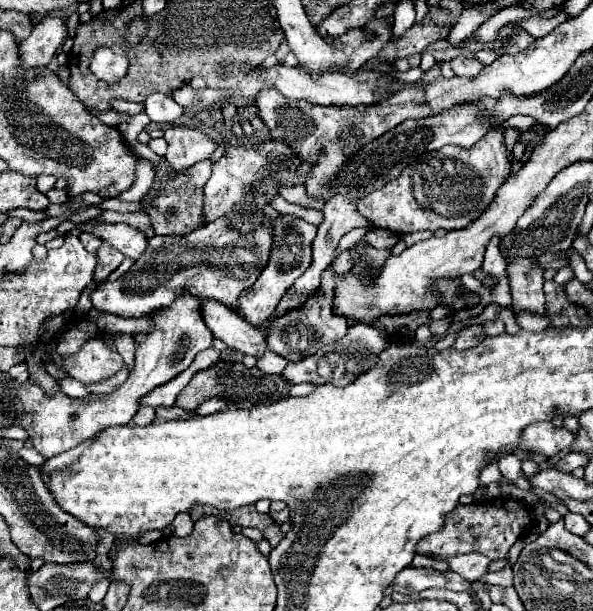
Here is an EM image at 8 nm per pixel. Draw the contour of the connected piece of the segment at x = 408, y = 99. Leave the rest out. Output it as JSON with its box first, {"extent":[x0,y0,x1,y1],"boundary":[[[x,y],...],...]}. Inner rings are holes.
{"extent":[255,85,435,199],"boundary":[[[409,85],[395,93],[393,97],[385,99],[383,103],[369,105],[367,111],[359,109],[347,109],[347,107],[319,107],[315,111],[315,105],[309,101],[291,101],[283,97],[281,93],[275,93],[275,87],[263,87],[261,93],[255,99],[261,119],[265,121],[269,135],[273,141],[283,141],[299,161],[311,163],[311,171],[307,173],[307,179],[303,183],[309,197],[325,199],[337,195],[337,173],[343,169],[343,165],[365,145],[379,139],[383,133],[391,131],[399,123],[407,119],[423,119],[429,115],[435,115],[433,107],[425,103],[425,89],[419,85]]]}

